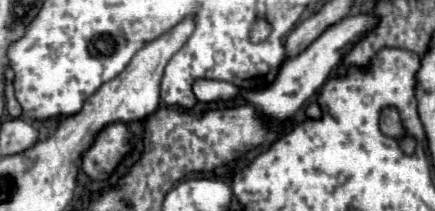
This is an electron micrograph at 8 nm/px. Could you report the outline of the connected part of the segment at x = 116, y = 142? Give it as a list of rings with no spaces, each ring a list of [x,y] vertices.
[[[122,122],[108,124],[96,134],[94,144],[86,152],[82,152],[80,158],[82,170],[94,180],[104,180],[114,172],[114,168],[128,154],[128,150],[130,150],[128,128]]]

